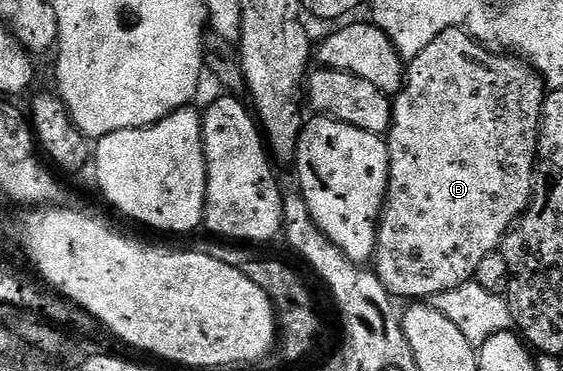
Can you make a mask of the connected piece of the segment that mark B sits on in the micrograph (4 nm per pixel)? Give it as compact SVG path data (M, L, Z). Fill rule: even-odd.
M463 30L441 32L433 40L433 44L429 44L429 48L410 59L405 70L403 86L399 93L394 95L391 103L393 120L391 129L385 135L389 152L389 184L383 214L379 218L379 231L375 237L373 269L388 294L396 299L430 300L434 294L449 292L461 284L472 281L477 272L477 263L484 256L494 254L500 249L503 237L510 232L512 226L526 212L527 205L531 203L531 185L537 169L539 121L544 97L543 79L529 63L506 52L489 50L474 38L470 38Z

